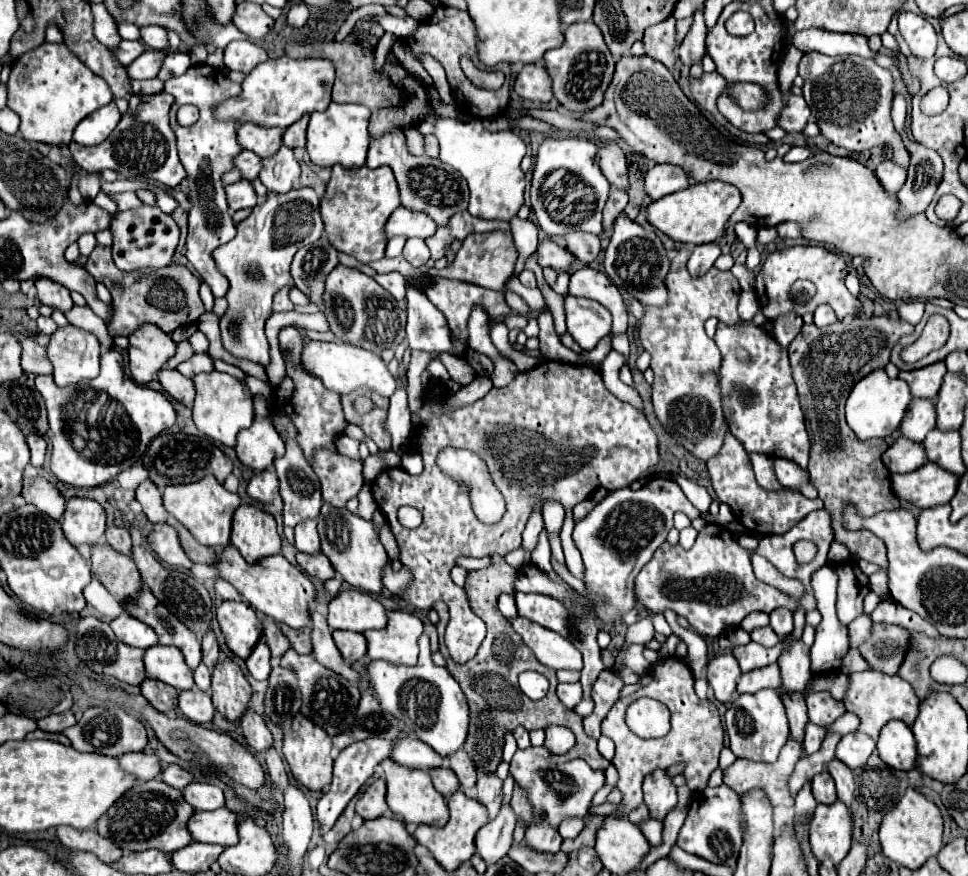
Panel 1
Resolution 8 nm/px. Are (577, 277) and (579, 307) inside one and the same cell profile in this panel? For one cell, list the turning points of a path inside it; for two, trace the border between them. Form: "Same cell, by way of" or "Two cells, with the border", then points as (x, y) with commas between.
Two cells, with the border (568, 295), (590, 298), (591, 300), (599, 302), (599, 304), (602, 304), (607, 310), (609, 310), (609, 312), (612, 314), (611, 336)

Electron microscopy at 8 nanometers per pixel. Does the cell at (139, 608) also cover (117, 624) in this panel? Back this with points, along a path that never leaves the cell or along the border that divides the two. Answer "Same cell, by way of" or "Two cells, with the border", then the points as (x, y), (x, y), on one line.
Two cells, with the border (124, 611), (128, 612), (134, 619), (140, 620), (142, 623), (153, 628), (158, 636), (158, 643)

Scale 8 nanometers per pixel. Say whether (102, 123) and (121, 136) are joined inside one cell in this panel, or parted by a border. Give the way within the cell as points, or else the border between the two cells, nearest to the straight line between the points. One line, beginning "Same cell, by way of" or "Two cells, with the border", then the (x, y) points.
Two cells, with the border (73, 141), (82, 145), (101, 144), (111, 135), (111, 132), (120, 122), (122, 115)

